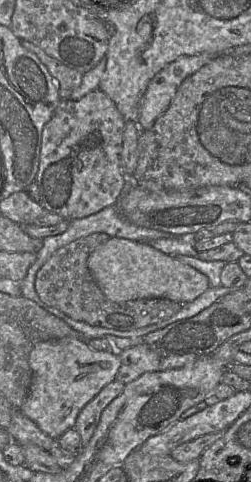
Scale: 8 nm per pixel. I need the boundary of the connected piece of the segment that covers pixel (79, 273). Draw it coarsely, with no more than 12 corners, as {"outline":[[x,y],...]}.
{"outline":[[93,233],[54,252],[36,274],[40,299],[76,321],[121,331],[182,304],[112,302],[87,267],[109,238]]}

